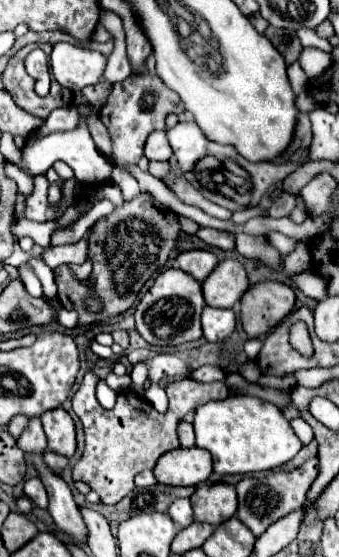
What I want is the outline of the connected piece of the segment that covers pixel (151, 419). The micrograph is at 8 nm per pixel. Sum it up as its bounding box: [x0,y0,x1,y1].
[72,372,228,504]

